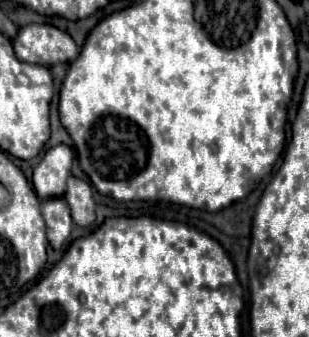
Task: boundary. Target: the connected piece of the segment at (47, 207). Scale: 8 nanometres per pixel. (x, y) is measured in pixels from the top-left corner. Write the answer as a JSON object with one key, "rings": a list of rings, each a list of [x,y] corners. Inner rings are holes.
{"rings":[[[63,198],[45,200],[41,204],[41,216],[47,224],[47,238],[49,238],[51,248],[61,250],[71,234],[71,228],[73,228],[69,206],[65,204]]]}

